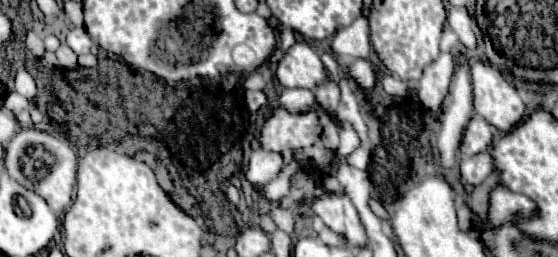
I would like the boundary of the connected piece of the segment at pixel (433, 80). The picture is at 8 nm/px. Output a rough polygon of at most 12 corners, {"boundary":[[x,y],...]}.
{"boundary":[[442,53],[424,69],[418,97],[438,111],[448,93],[454,59]]}

